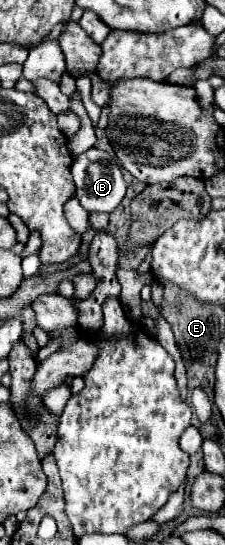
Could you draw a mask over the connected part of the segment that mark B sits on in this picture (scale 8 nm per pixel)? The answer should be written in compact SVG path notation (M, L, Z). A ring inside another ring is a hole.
M91 147L87 153L75 157L73 167L71 167L71 173L73 173L73 181L77 185L75 197L81 201L81 205L89 213L91 211L111 213L121 203L121 199L125 197L127 183L123 181L123 175L121 175L119 165L115 163L115 157L111 153L107 153L107 151L101 151L101 149Z

